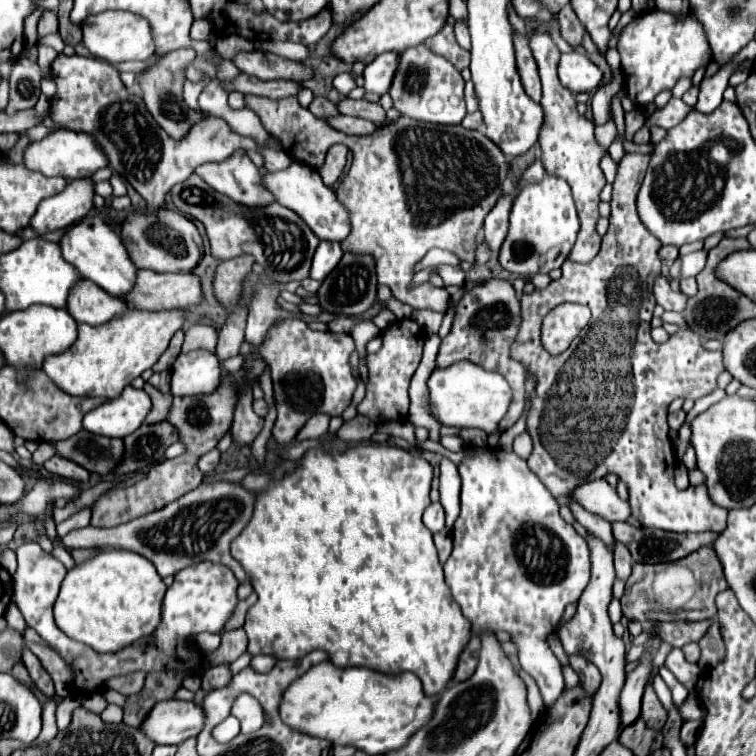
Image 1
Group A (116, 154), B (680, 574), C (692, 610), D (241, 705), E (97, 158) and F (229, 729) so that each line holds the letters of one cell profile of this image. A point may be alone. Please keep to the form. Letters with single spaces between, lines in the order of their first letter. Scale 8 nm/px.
A
B C
D
E
F

